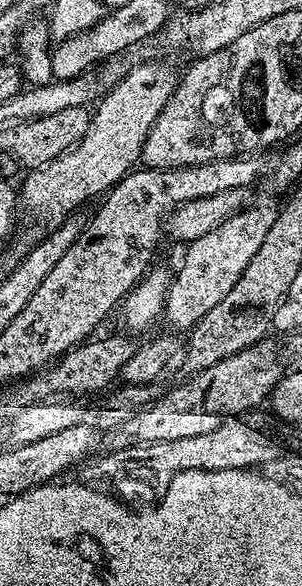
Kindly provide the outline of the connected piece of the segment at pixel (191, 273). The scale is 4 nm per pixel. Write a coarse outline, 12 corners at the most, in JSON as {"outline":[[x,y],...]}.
{"outline":[[252,205],[188,242],[164,320],[188,331],[226,297],[279,210]]}

